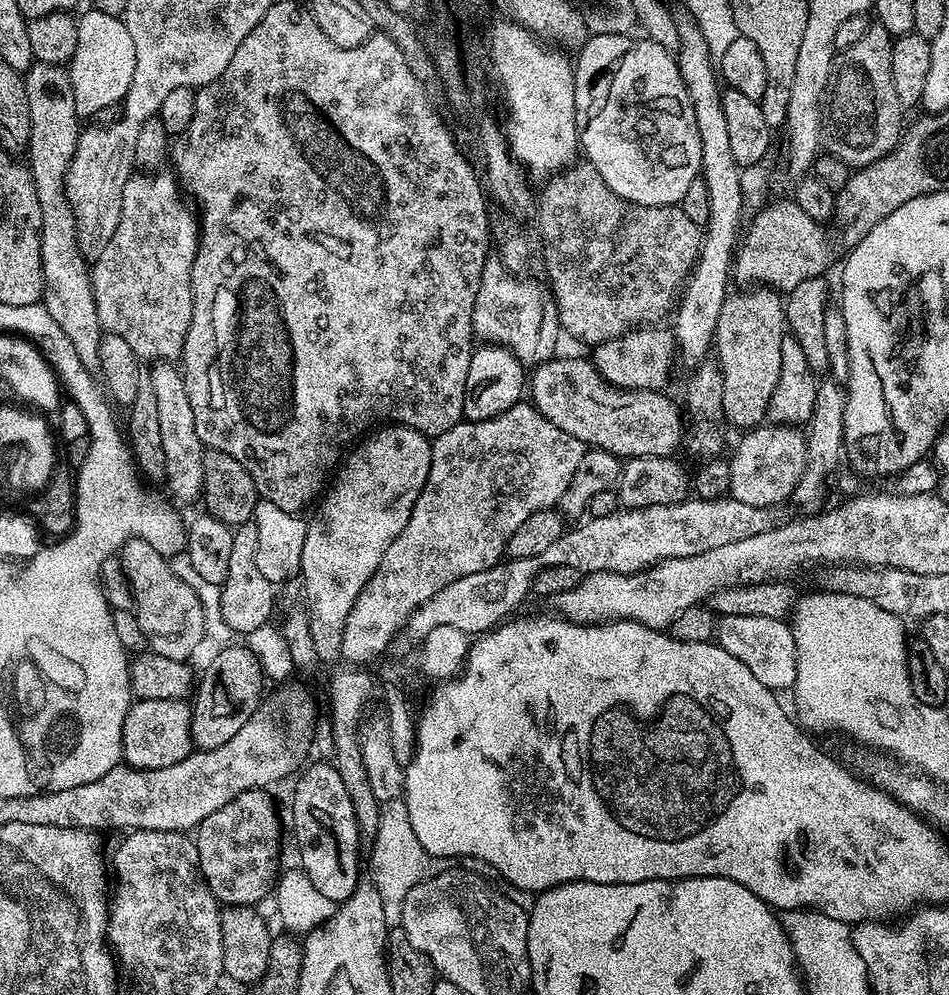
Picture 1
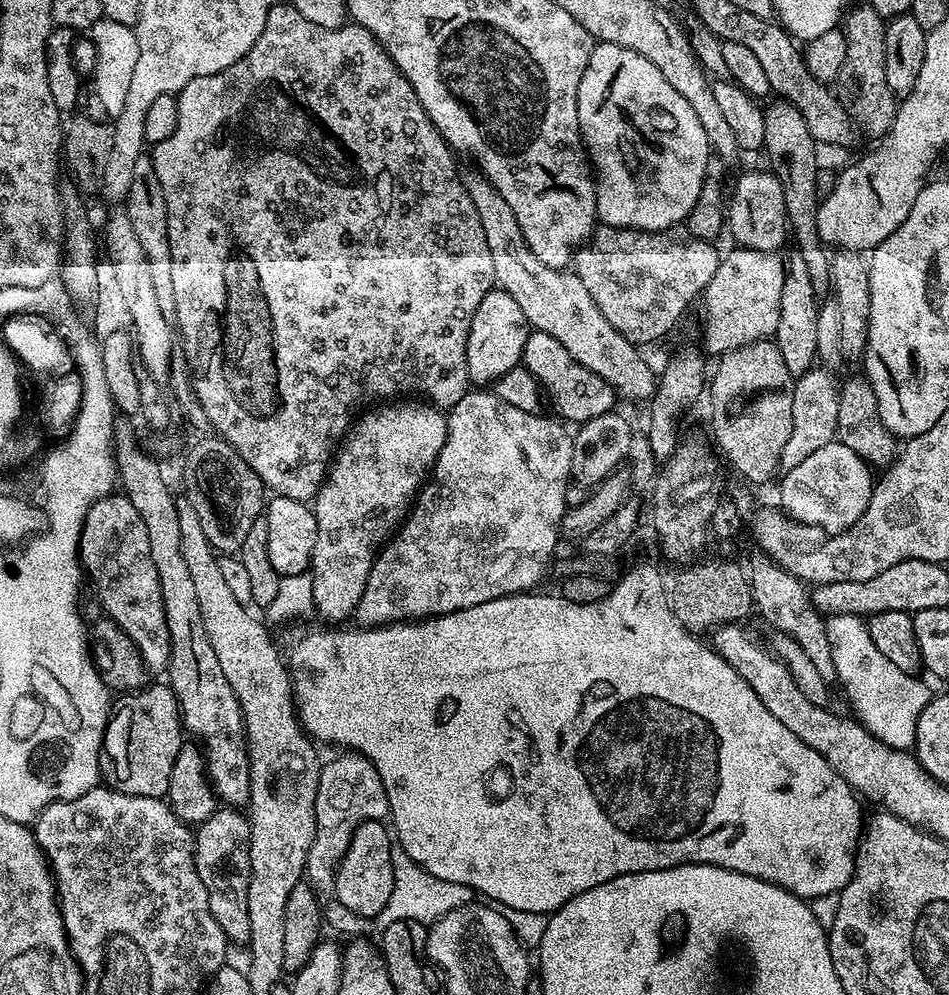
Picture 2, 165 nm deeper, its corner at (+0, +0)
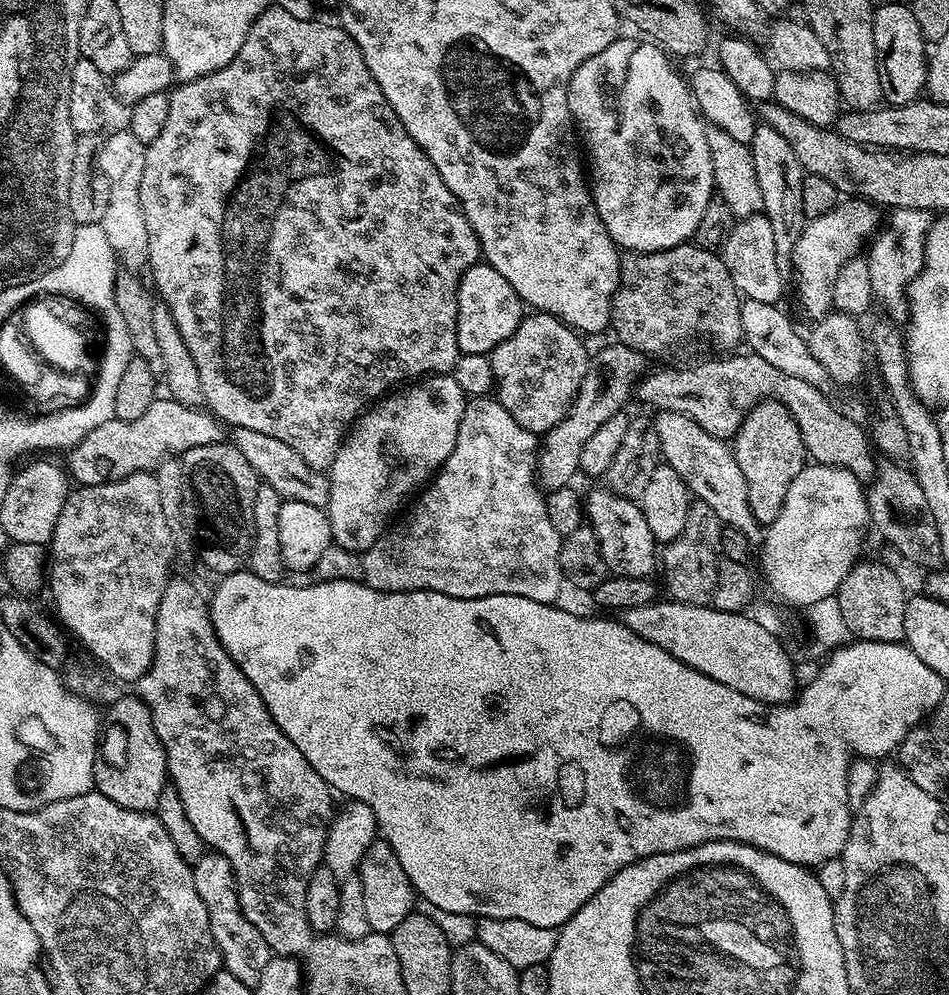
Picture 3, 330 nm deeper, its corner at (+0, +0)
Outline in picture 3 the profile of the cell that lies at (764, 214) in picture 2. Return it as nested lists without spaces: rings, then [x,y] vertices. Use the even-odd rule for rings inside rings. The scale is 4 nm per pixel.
[[[757,214],[737,219],[724,240],[722,255],[726,262],[726,270],[730,270],[730,278],[743,299],[781,303],[780,295],[784,292],[786,276],[778,270],[778,254],[774,254],[774,233],[766,217]]]

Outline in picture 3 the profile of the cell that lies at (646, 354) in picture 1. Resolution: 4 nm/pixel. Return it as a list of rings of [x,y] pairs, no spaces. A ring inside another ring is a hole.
[[[533,311],[524,321],[491,352],[494,370],[495,399],[526,430],[543,434],[555,426],[568,413],[578,390],[586,367],[584,344],[573,329],[563,320],[549,312]]]

